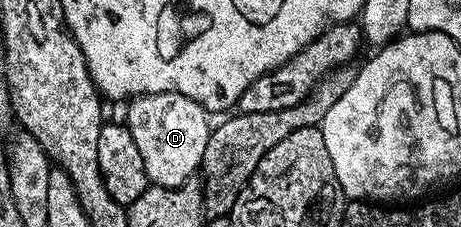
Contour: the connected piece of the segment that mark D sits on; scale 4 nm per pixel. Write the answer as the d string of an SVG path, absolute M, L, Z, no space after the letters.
M162 91L156 95L140 95L130 100L126 107L127 118L125 118L125 124L129 133L132 134L138 152L141 153L145 173L154 186L180 187L202 168L205 145L209 141L213 127L212 124L207 124L208 112L204 111L201 105L197 105L197 101L193 101L181 93Z

